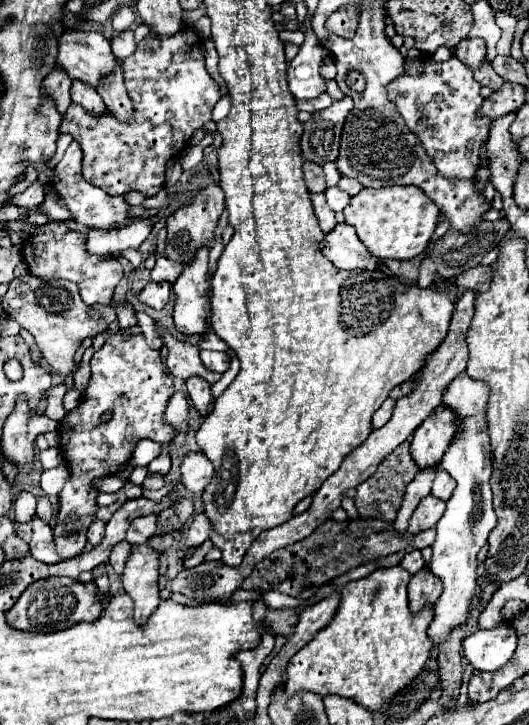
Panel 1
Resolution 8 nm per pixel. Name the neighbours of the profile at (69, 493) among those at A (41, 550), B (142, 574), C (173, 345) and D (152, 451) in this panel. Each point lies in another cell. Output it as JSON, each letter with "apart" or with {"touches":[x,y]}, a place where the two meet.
{"A":{"touches":[54,542]},"B":"apart","C":{"touches":[167,368]},"D":{"touches":[138,441]}}

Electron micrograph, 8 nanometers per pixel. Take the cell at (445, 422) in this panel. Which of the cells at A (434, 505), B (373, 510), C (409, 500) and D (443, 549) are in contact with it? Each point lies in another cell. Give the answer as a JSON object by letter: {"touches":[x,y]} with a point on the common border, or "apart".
{"A":"apart","B":{"touches":[412,455]},"C":{"touches":[429,467]},"D":{"touches":[457,429]}}

